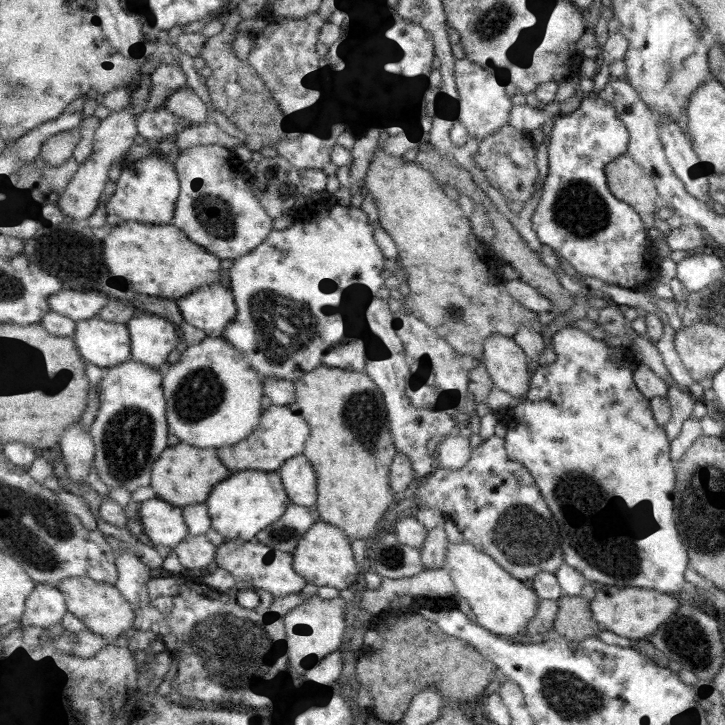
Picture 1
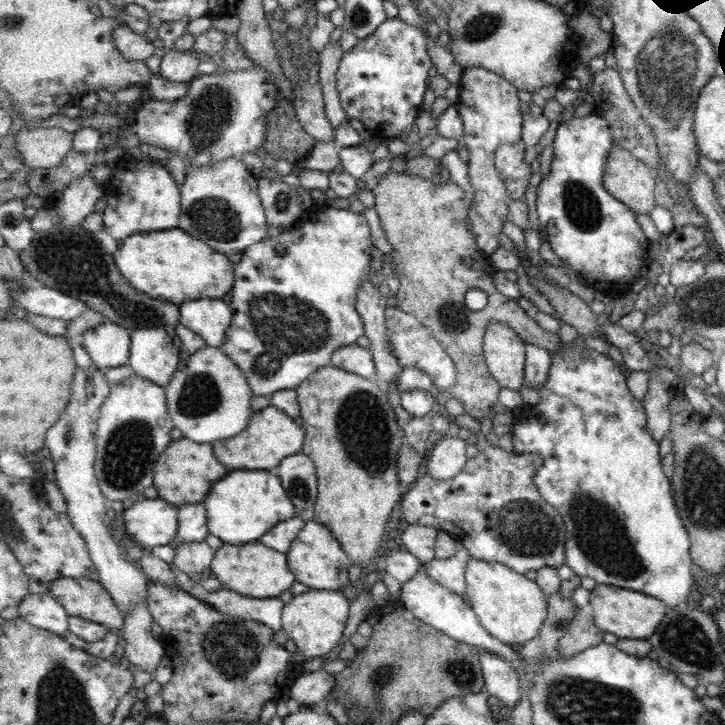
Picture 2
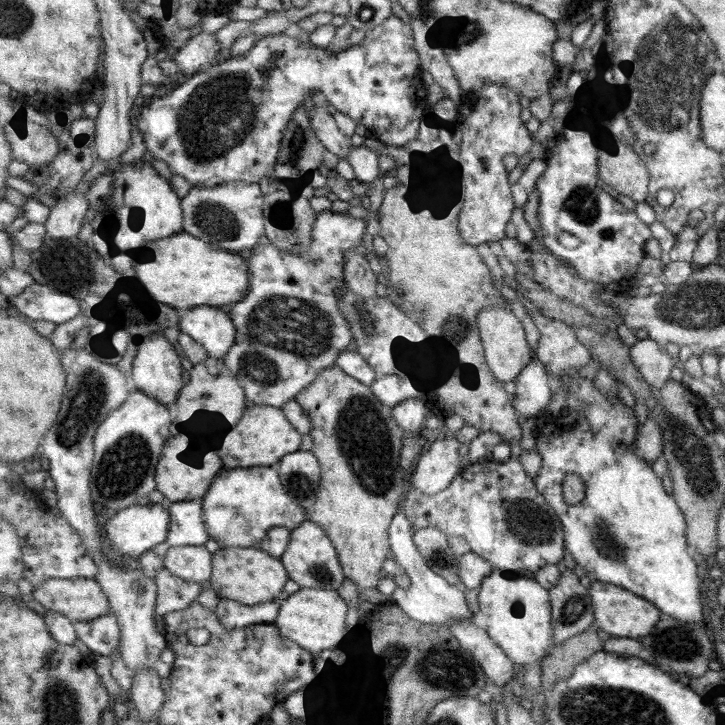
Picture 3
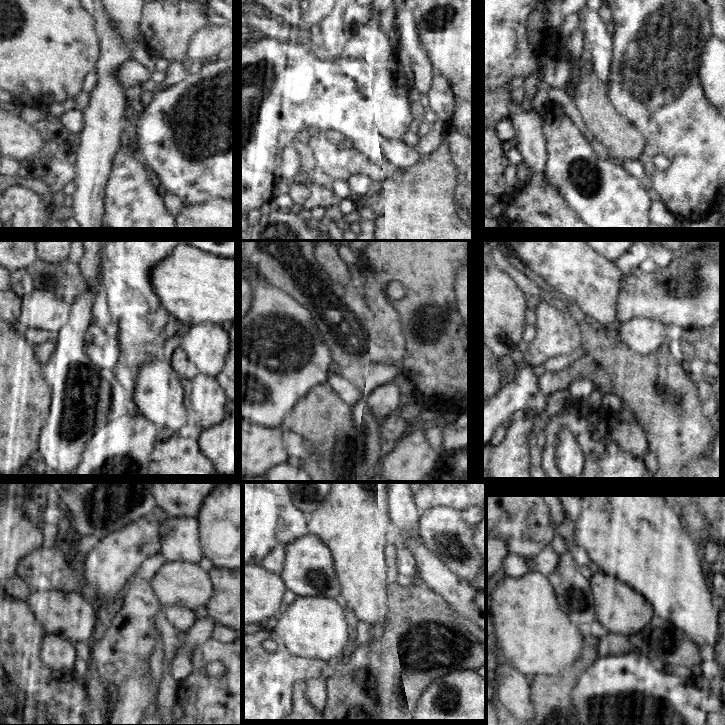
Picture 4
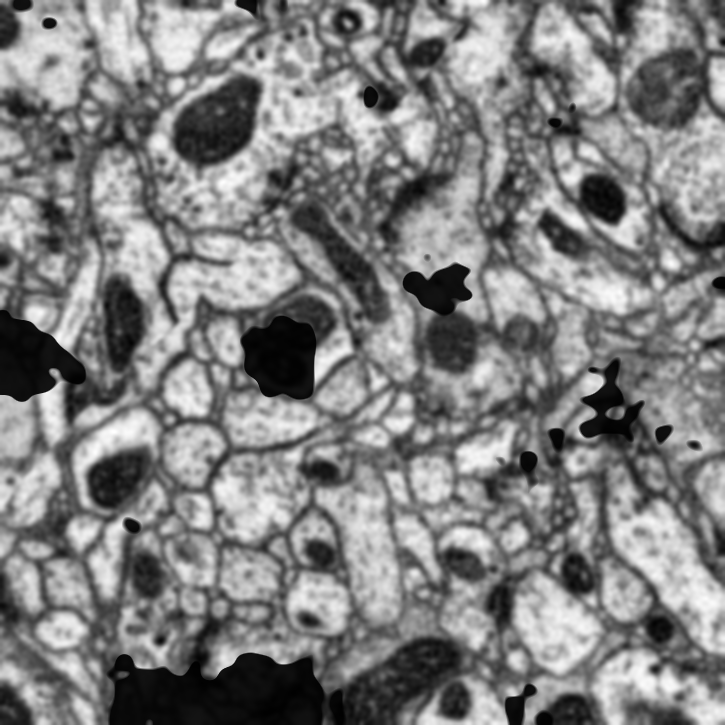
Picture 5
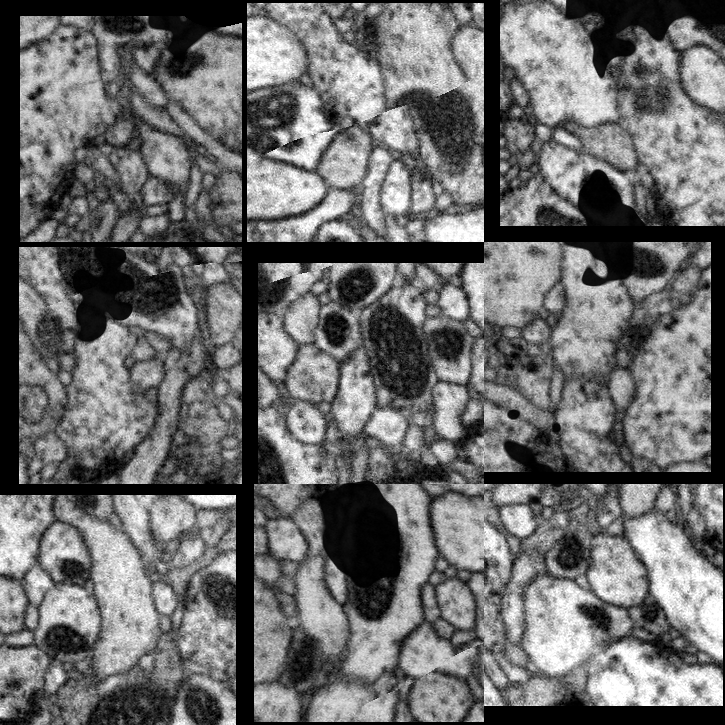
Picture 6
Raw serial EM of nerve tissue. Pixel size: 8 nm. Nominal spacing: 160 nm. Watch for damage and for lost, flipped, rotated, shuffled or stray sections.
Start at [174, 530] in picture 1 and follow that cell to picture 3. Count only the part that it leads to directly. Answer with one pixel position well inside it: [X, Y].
[133, 531]

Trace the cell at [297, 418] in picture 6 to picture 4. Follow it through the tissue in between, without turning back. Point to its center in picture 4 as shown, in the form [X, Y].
[58, 654]

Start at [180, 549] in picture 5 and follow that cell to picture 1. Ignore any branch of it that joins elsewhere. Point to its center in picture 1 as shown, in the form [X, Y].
[196, 552]

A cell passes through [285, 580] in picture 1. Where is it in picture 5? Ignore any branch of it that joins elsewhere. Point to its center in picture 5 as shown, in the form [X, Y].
[247, 576]

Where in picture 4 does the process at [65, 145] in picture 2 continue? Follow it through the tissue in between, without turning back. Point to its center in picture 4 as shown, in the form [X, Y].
[18, 140]

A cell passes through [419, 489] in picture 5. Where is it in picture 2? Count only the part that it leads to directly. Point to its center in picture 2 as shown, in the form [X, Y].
[449, 458]

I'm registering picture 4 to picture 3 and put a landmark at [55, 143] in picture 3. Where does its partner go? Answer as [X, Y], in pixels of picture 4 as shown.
[46, 145]

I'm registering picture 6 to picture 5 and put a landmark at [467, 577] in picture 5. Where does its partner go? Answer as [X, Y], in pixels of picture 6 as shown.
[218, 597]

